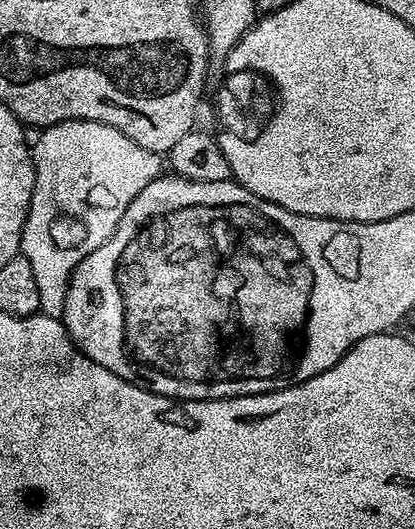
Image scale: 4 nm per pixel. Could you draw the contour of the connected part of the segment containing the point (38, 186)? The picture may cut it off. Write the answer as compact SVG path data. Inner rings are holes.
M69 119L51 127L43 127L37 135L38 140L32 143L34 192L24 221L20 253L28 265L32 265L32 273L36 276L36 289L40 293L39 312L53 319L61 319L64 297L68 297L68 285L76 265L80 265L88 253L104 245L108 237L112 237L120 225L120 217L124 217L124 209L132 205L136 193L163 174L164 159L159 152L136 145L132 137L100 121Z

